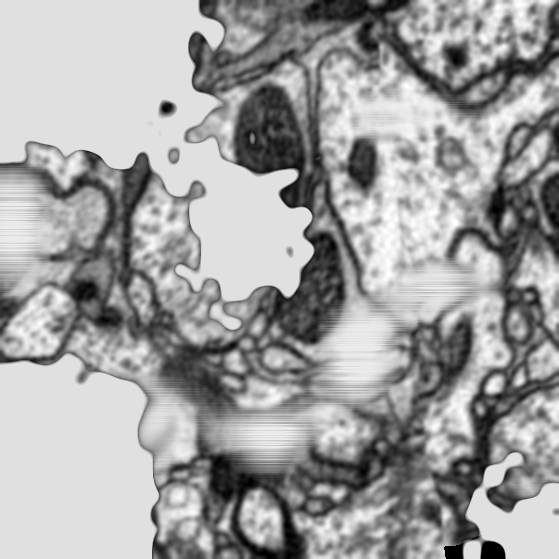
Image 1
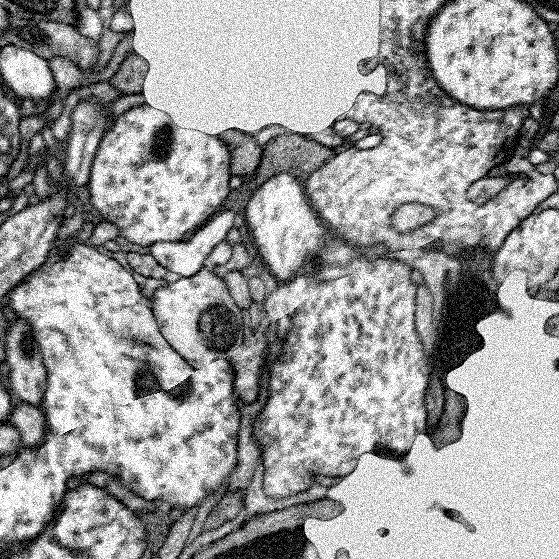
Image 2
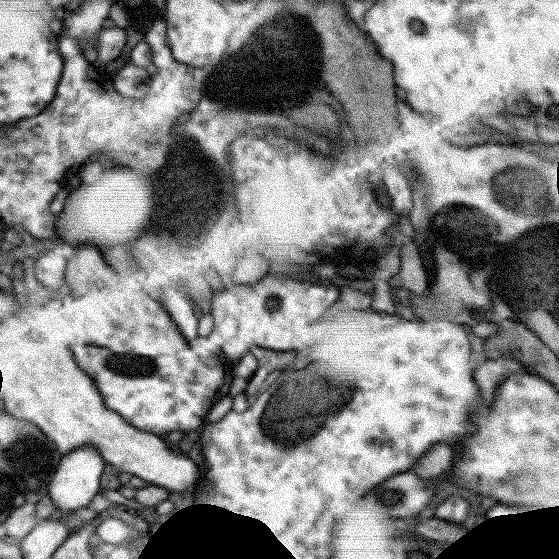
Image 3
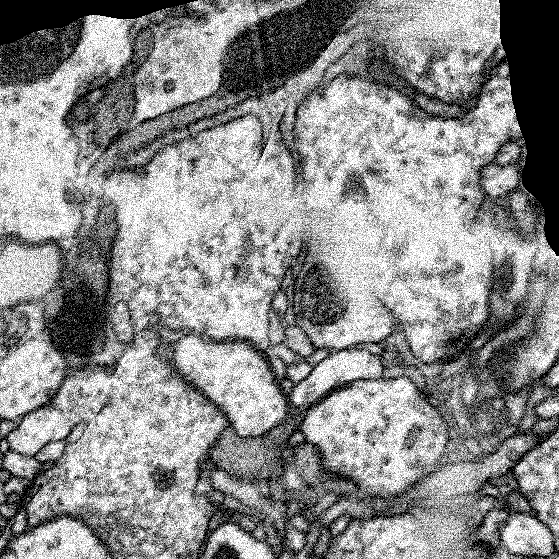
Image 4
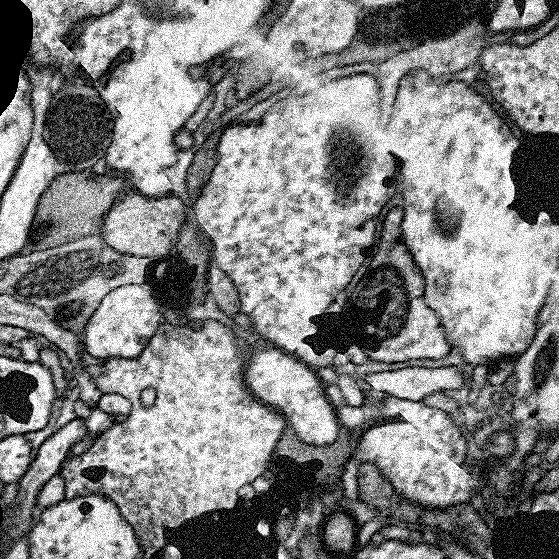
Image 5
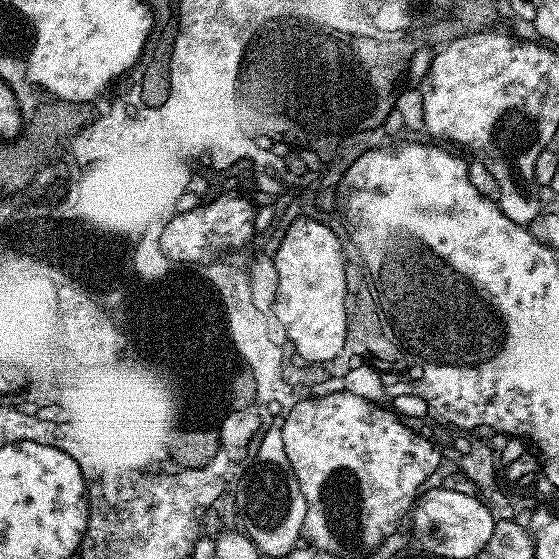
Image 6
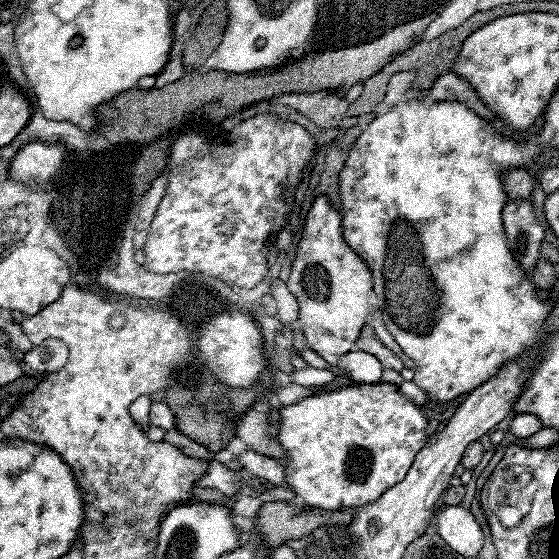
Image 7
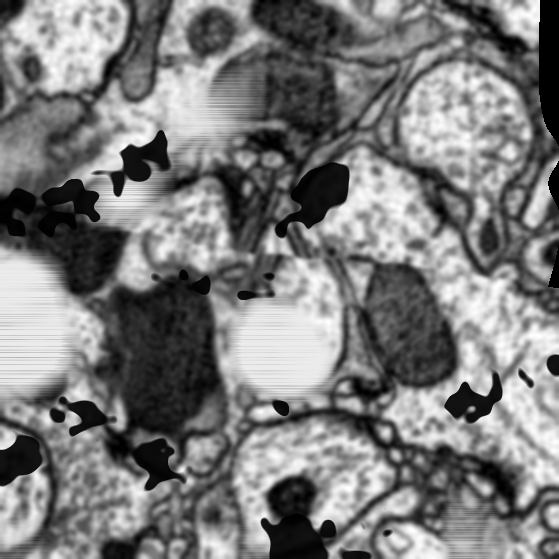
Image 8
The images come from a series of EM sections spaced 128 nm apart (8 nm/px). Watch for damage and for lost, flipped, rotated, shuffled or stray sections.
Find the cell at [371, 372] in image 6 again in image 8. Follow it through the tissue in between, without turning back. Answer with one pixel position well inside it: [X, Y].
[321, 402]

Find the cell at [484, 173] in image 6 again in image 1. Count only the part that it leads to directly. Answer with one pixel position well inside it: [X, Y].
[537, 151]

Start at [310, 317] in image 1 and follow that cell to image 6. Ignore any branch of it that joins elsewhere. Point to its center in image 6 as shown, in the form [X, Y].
[313, 269]

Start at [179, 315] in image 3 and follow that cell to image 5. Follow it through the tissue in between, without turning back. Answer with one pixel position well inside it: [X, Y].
[413, 384]

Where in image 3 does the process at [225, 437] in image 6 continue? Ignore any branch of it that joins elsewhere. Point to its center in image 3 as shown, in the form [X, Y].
[89, 275]

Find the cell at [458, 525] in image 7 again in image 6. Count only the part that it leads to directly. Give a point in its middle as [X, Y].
[451, 523]

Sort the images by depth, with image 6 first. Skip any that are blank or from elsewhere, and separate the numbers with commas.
6, 8, 3, 7, 2, 4, 5, 1

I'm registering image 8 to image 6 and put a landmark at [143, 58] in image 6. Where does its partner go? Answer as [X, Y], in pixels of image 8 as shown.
[122, 49]

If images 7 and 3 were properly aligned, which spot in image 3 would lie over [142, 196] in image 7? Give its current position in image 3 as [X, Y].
[298, 122]

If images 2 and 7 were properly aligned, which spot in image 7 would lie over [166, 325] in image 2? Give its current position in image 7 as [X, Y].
[375, 294]

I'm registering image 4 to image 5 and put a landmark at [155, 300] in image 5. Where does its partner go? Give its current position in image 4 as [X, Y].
[62, 348]

